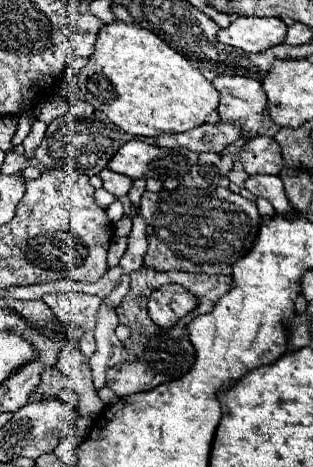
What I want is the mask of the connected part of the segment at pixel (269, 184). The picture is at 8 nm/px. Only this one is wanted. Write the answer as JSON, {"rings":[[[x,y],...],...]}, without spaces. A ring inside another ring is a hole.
{"rings":[[[262,174],[262,176],[250,176],[246,180],[244,188],[248,188],[258,198],[266,198],[274,206],[276,214],[280,214],[284,218],[290,218],[292,216],[294,208],[288,202],[288,198],[284,194],[282,180],[278,176],[266,176],[266,174]]]}

